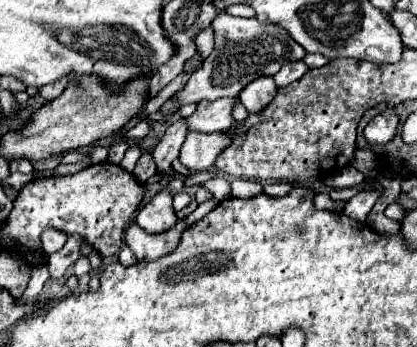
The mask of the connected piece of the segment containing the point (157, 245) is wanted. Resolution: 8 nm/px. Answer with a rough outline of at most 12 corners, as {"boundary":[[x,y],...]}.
{"boundary":[[138,223],[126,229],[126,245],[138,261],[154,261],[178,247],[186,223],[152,235]]}

